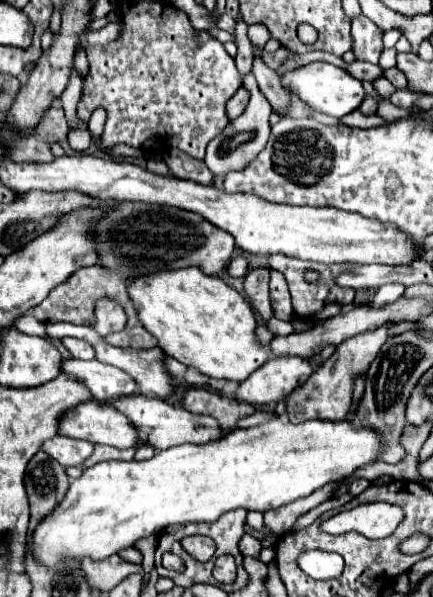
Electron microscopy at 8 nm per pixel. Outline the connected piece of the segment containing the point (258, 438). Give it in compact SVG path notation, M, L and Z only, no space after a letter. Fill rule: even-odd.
M273 418L253 428L235 428L225 438L215 442L181 444L161 452L157 450L155 456L145 462L99 462L71 482L63 502L37 526L33 538L33 554L47 566L53 566L67 556L77 560L103 560L169 524L215 522L221 514L235 508L259 512L279 508L309 496L327 482L347 478L357 468L375 462L381 446L379 440L381 436L375 430L355 428L347 420L309 420L303 424L291 424L287 420Z

